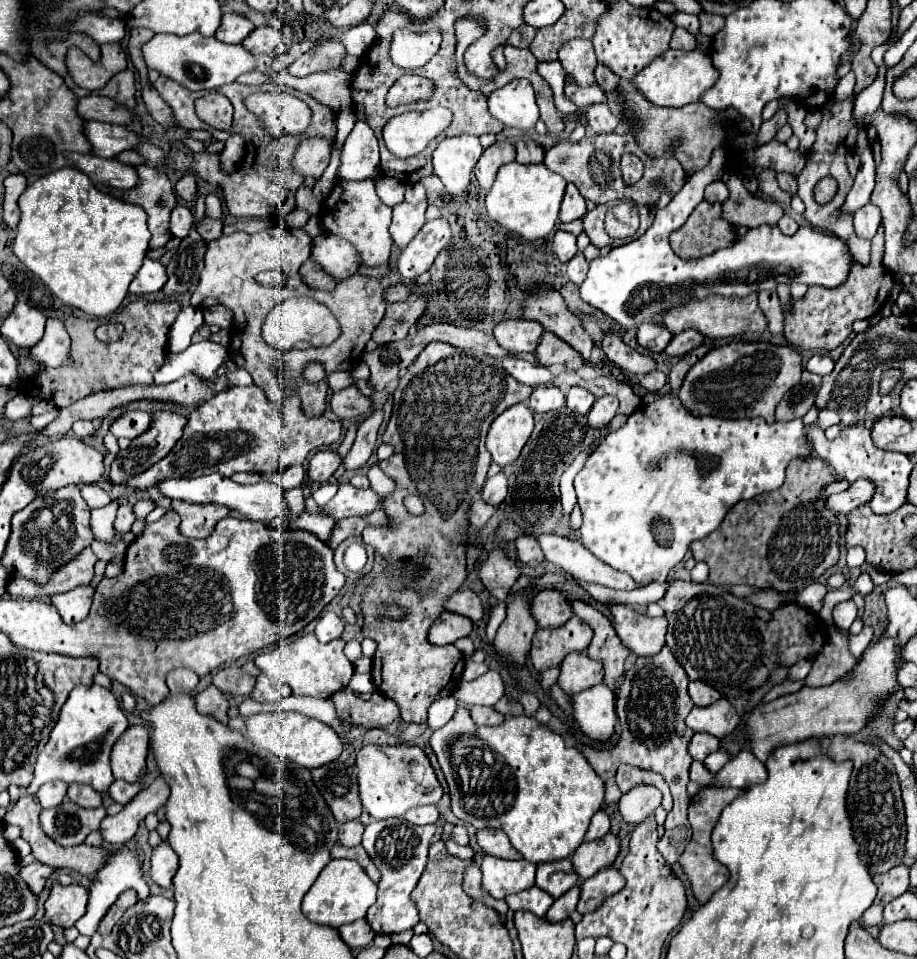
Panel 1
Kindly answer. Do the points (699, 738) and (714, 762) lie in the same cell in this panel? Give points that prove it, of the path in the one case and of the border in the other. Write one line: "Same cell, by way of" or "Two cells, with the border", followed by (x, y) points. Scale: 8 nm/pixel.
Two cells, with the border (703, 762), (710, 754), (713, 754), (714, 752), (716, 752), (716, 750), (719, 750), (721, 747)

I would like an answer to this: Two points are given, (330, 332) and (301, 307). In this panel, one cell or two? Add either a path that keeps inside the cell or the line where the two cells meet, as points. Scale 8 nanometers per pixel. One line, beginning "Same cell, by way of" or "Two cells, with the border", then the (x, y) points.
Same cell, by way of (320, 320)

